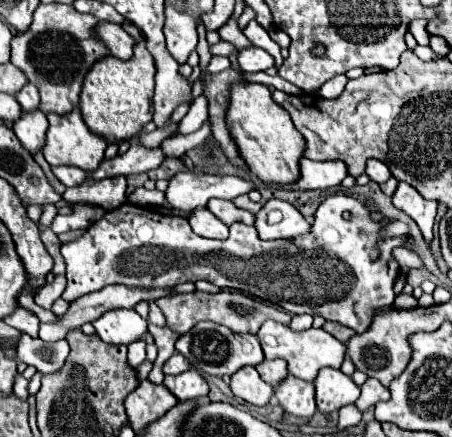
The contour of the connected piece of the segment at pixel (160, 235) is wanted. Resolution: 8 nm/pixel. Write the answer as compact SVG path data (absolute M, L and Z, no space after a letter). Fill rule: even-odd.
M334 194L328 196L314 214L312 232L292 240L260 240L254 226L232 224L230 236L226 240L200 238L192 232L186 218L180 216L164 216L156 210L142 208L138 204L126 202L116 210L108 210L98 222L94 222L82 238L74 242L66 242L62 246L62 256L66 260L66 278L68 286L62 294L64 300L74 302L76 298L102 290L110 284L124 284L128 288L174 288L184 282L206 280L216 284L218 288L238 288L278 304L290 314L310 314L322 316L324 320L340 322L352 328L356 334L362 334L372 324L372 314L376 308L394 304L394 282L400 274L400 266L392 258L392 248L404 246L406 238L386 238L378 240L378 230L382 228L378 222L370 220L364 204L356 202L352 196ZM344 210L352 212L350 220L344 220Z

